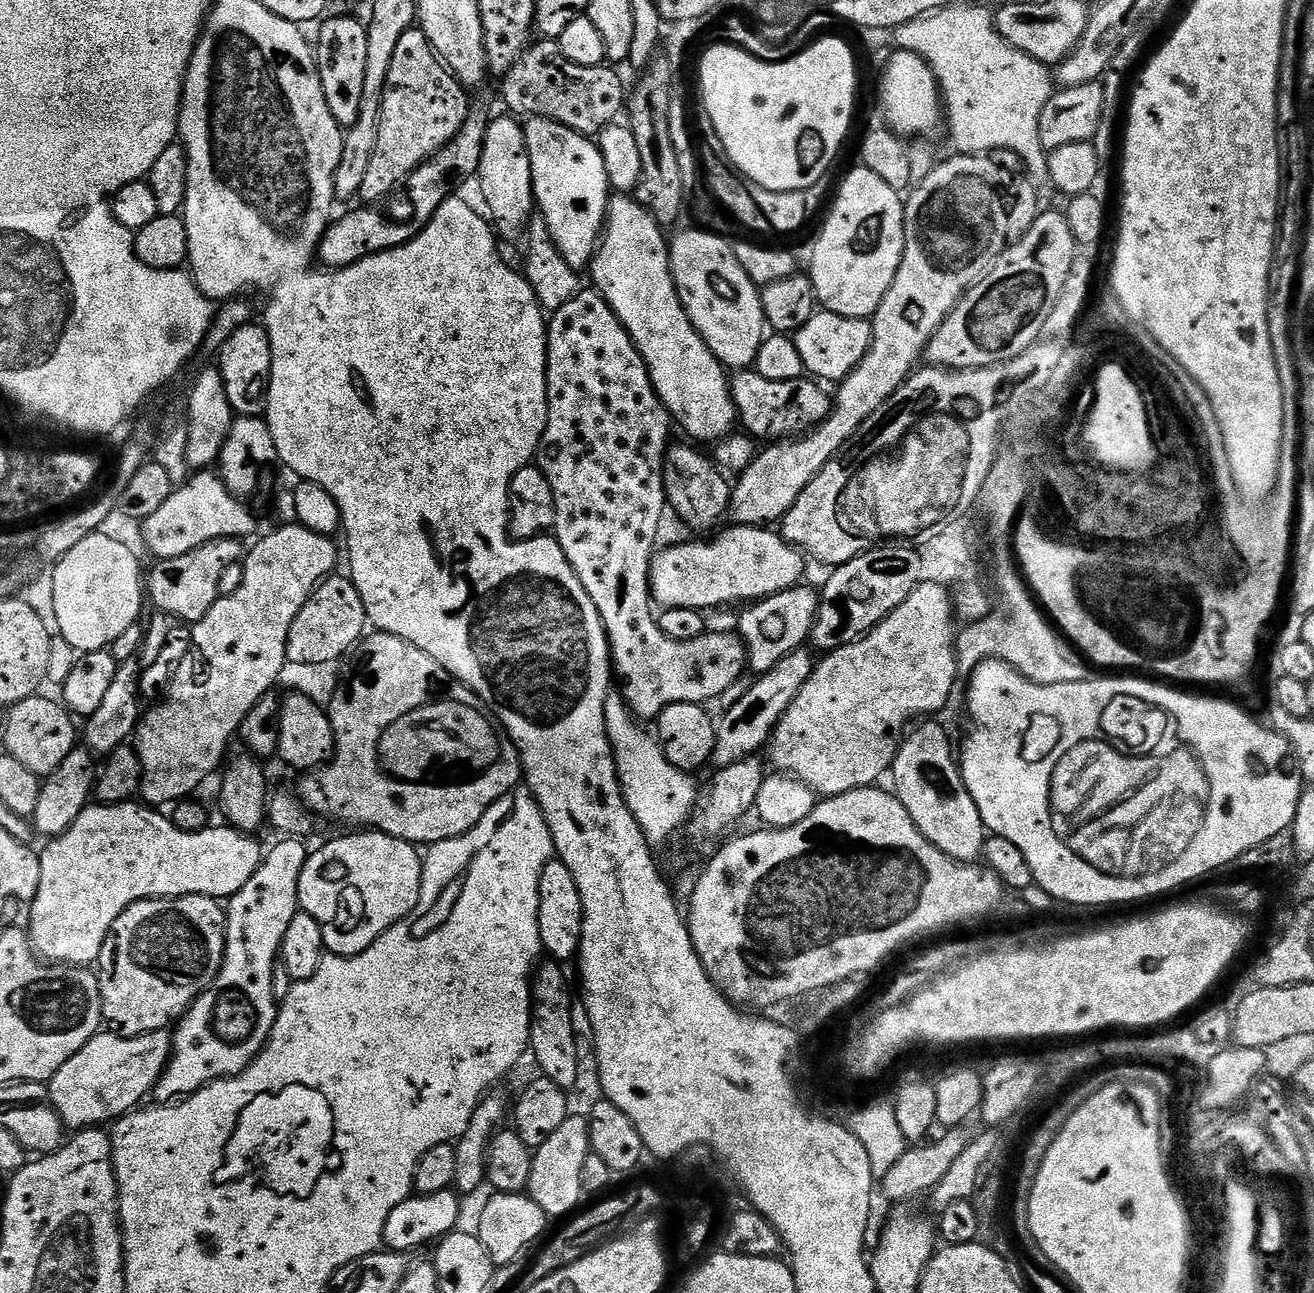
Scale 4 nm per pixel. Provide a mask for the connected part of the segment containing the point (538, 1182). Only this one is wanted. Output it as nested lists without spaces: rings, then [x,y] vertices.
[[[569,1115],[562,1126],[558,1126],[558,1131],[547,1140],[542,1142],[542,1146],[535,1149],[532,1157],[532,1169],[526,1194],[549,1218],[556,1216],[568,1216],[584,1196],[582,1190],[582,1165],[586,1163],[586,1158],[590,1155],[590,1138],[588,1137],[588,1122],[583,1115]]]

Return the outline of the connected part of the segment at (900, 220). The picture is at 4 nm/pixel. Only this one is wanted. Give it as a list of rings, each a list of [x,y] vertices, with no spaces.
[[[857,166],[840,184],[836,205],[812,248],[812,285],[816,291],[819,307],[846,318],[866,320],[876,315],[878,306],[890,290],[898,274],[898,266],[904,257],[904,206],[905,201],[896,189],[886,186],[878,174],[868,168]]]

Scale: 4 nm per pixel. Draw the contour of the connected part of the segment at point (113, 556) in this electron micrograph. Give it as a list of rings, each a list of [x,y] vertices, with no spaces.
[[[98,531],[82,538],[52,568],[59,636],[77,653],[111,649],[114,638],[138,623],[140,607],[146,604],[146,580],[142,572],[140,576],[139,558],[122,541],[104,535]]]

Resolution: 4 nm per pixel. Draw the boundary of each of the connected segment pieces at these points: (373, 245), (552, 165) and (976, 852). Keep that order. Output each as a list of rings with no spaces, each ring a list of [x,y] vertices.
[[[476,112],[476,116],[468,116],[462,126],[462,130],[456,135],[455,140],[436,152],[426,163],[418,166],[406,181],[408,188],[408,200],[412,203],[412,212],[416,215],[417,224],[395,224],[392,220],[387,220],[377,209],[372,206],[359,206],[353,212],[348,212],[344,217],[333,219],[325,230],[324,236],[320,239],[320,250],[318,260],[325,269],[339,270],[349,268],[351,264],[356,264],[364,260],[367,256],[373,256],[379,252],[389,252],[392,248],[402,246],[410,242],[419,234],[421,226],[428,223],[430,218],[446,202],[459,193],[460,187],[468,179],[475,177],[480,170],[480,159],[484,149],[484,139],[486,138],[487,126],[484,124],[484,112]]]
[[[533,116],[524,124],[532,167],[532,192],[554,246],[570,267],[583,270],[600,247],[608,218],[610,185],[599,143],[546,117]]]
[[[928,718],[917,723],[901,739],[890,769],[891,787],[906,806],[906,814],[914,818],[914,826],[935,848],[960,864],[970,864],[981,859],[986,829],[974,798],[966,790],[957,757],[952,757],[952,740],[936,720]]]

